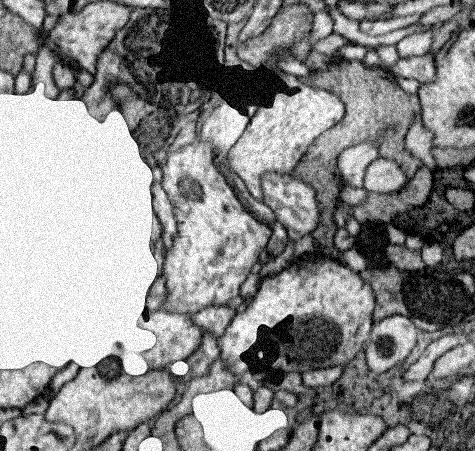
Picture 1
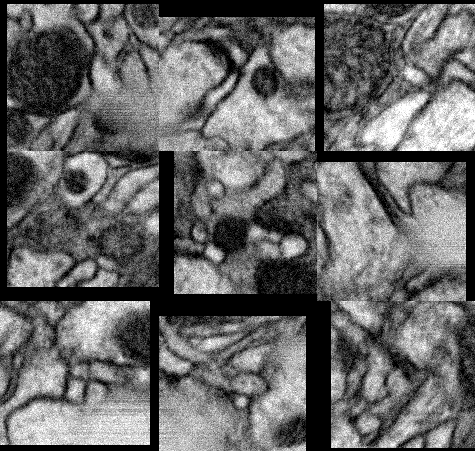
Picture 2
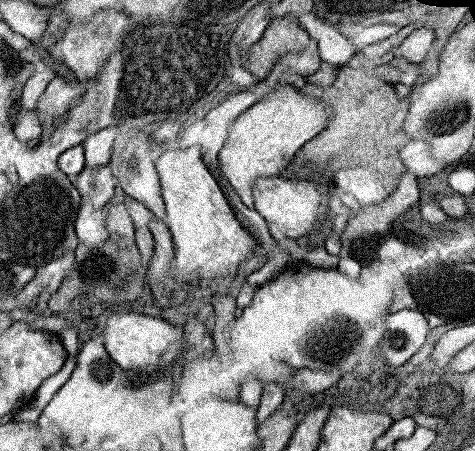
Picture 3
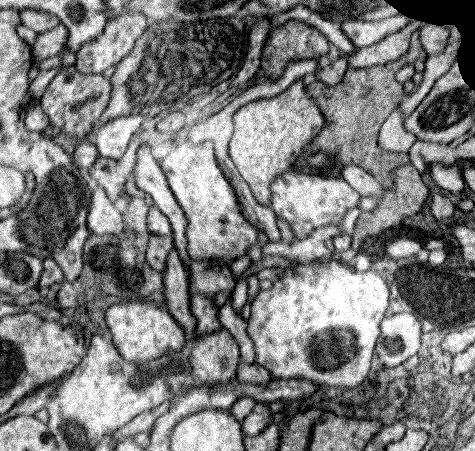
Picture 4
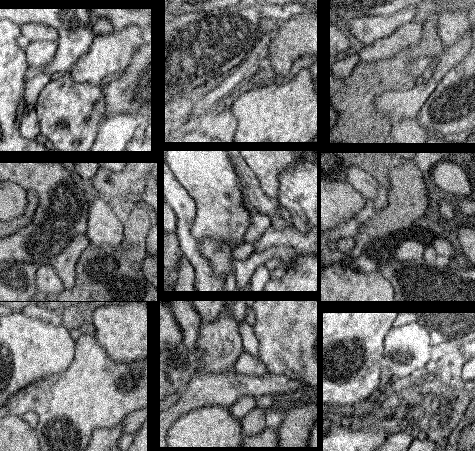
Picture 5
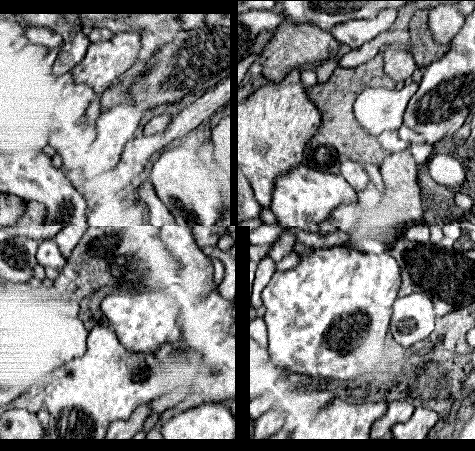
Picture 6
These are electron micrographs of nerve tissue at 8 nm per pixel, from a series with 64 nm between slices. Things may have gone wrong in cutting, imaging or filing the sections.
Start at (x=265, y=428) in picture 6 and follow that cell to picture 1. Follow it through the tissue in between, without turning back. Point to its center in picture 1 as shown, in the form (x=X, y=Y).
(x=264, y=396)

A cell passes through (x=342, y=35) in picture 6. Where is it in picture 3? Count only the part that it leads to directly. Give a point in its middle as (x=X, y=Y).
(x=361, y=35)

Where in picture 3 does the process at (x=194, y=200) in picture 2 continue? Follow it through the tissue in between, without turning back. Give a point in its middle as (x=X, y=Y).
(x=340, y=213)

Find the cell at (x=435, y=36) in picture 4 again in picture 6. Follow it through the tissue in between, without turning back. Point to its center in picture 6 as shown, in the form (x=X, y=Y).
(x=446, y=21)

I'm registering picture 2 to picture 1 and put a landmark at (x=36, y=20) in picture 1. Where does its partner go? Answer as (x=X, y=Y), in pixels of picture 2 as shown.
(x=367, y=318)

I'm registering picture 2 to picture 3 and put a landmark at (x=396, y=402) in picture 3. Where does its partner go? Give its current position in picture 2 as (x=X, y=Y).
(x=76, y=243)

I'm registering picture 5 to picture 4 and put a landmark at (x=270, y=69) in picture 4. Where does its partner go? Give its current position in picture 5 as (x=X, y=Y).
(x=276, y=60)

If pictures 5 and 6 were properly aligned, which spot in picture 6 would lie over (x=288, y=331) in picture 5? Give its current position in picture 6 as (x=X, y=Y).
(x=295, y=318)

